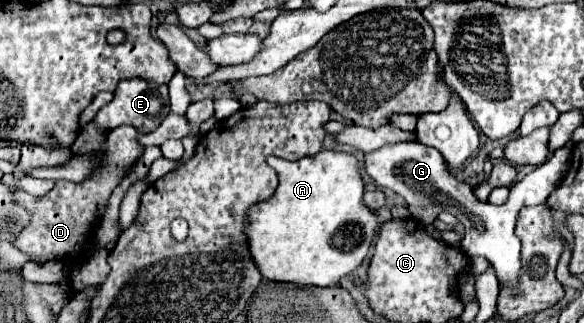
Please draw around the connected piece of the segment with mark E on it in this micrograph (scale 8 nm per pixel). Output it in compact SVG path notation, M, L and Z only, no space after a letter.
M125 79L119 83L115 97L109 105L105 105L97 117L95 123L99 127L105 129L115 129L121 125L131 125L131 127L139 127L139 131L143 133L151 133L155 131L161 121L169 115L169 93L167 93L167 85L155 85L155 83L147 83L143 79Z

